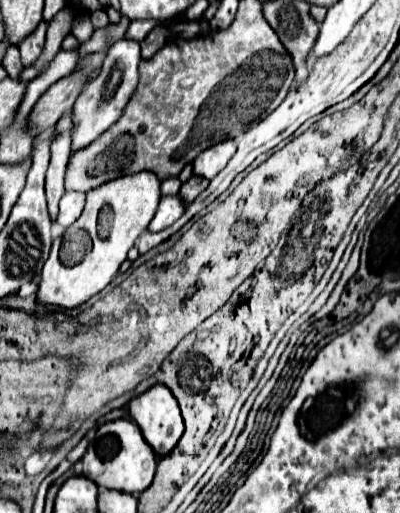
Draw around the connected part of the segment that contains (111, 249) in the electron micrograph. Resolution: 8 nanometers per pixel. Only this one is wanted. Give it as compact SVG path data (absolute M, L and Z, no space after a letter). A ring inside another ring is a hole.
M139 171L139 175L125 175L121 179L113 179L105 185L89 191L85 209L75 223L77 223L77 227L83 227L85 231L89 231L89 235L93 239L93 249L83 257L81 263L77 263L73 267L61 265L61 269L59 271L55 269L53 275L49 275L49 269L51 269L51 265L55 267L57 265L55 261L59 261L59 259L49 257L45 261L45 267L43 267L43 273L41 273L41 285L39 285L39 291L37 291L37 301L47 303L47 305L59 305L63 309L73 309L73 307L85 303L95 293L99 293L101 289L105 289L111 283L113 275L117 273L119 265L127 259L127 251L135 245L135 239L139 237L139 233L153 219L155 209L157 209L159 199L161 199L159 185L161 185L161 181L157 179L157 175L153 175L153 171ZM103 203L109 203L115 211L113 231L109 233L107 239L101 239L95 231L97 213L103 207Z

